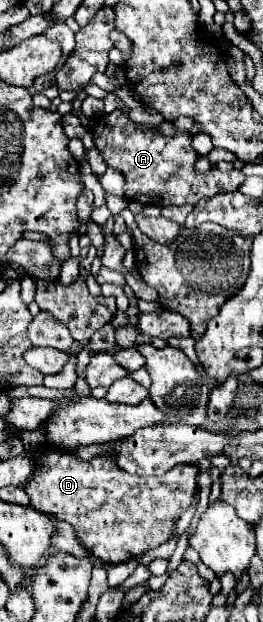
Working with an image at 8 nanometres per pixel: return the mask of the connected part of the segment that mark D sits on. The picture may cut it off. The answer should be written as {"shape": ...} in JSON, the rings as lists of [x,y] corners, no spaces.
{"shape":[[[49,445],[33,447],[31,455],[35,457],[33,477],[23,485],[25,493],[31,499],[31,507],[47,511],[57,519],[71,523],[87,551],[109,565],[125,563],[165,543],[171,535],[175,515],[181,515],[193,503],[197,491],[199,469],[195,465],[175,465],[161,477],[135,477],[119,469],[115,455],[101,455],[91,461],[83,461],[75,457],[73,451],[59,451]]]}

